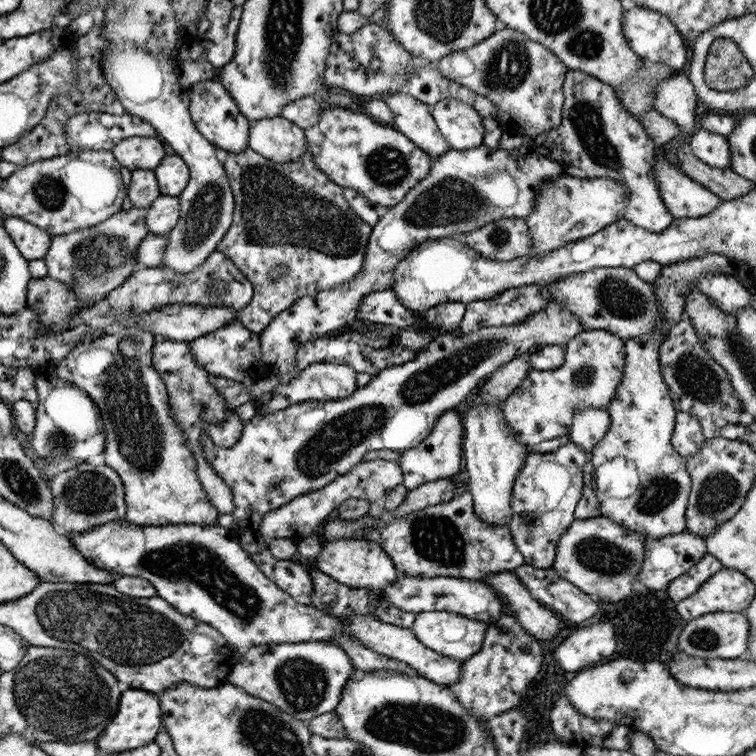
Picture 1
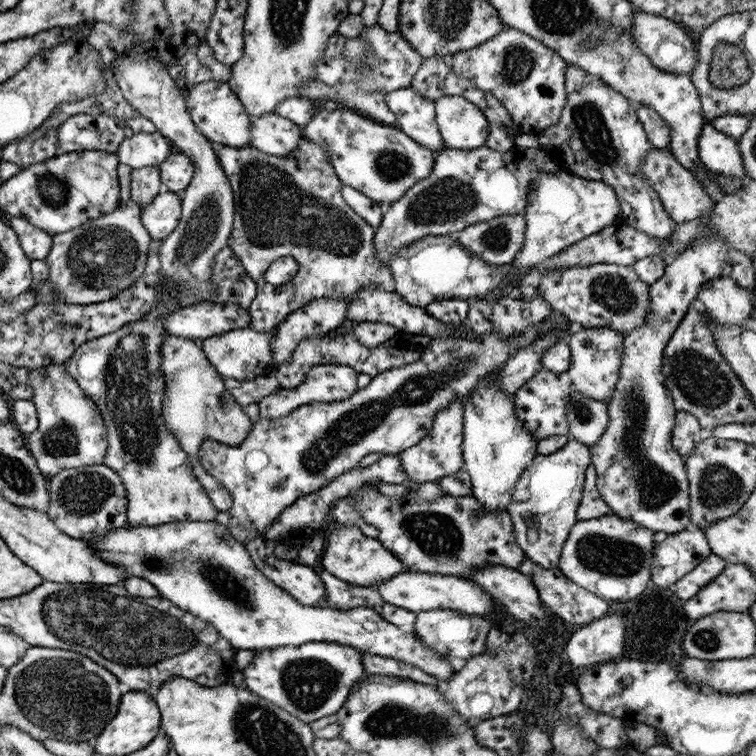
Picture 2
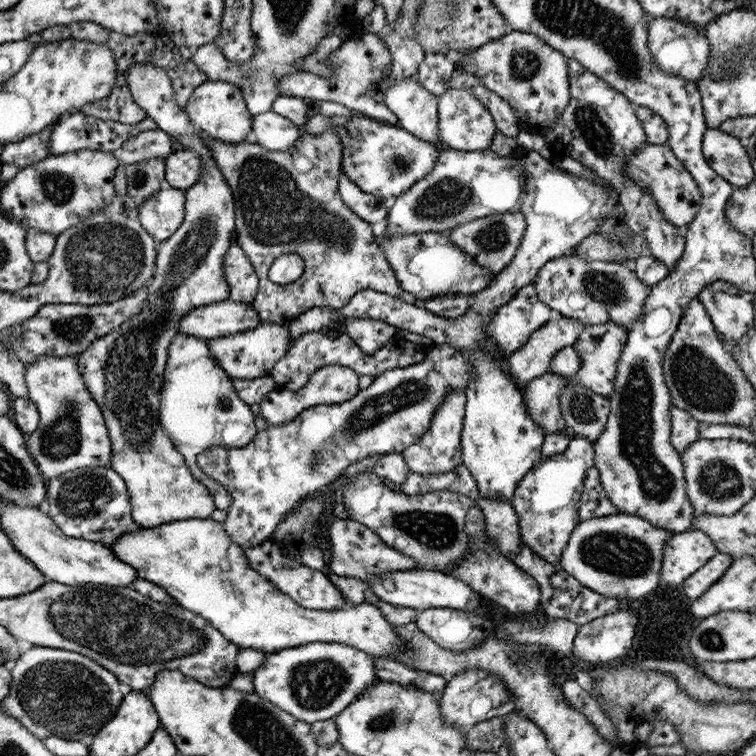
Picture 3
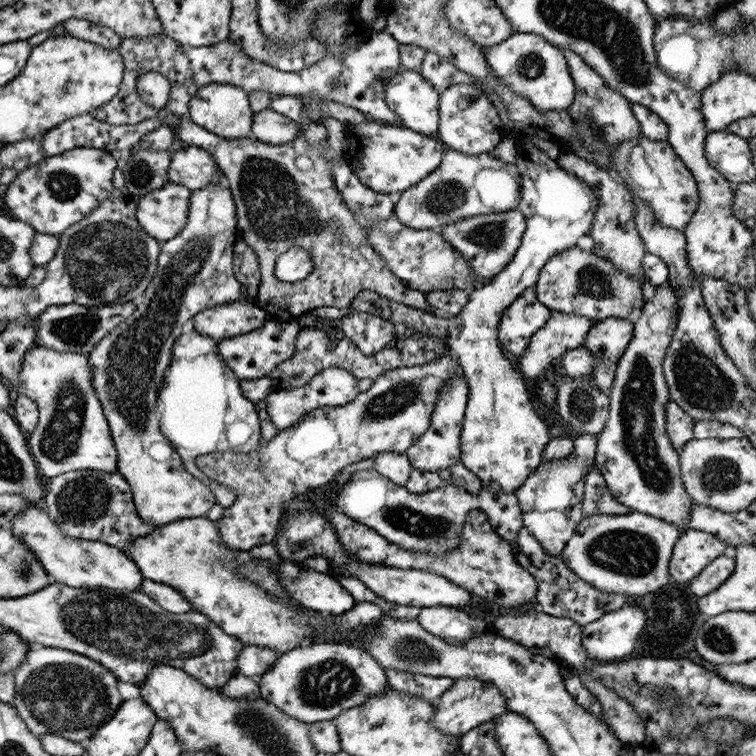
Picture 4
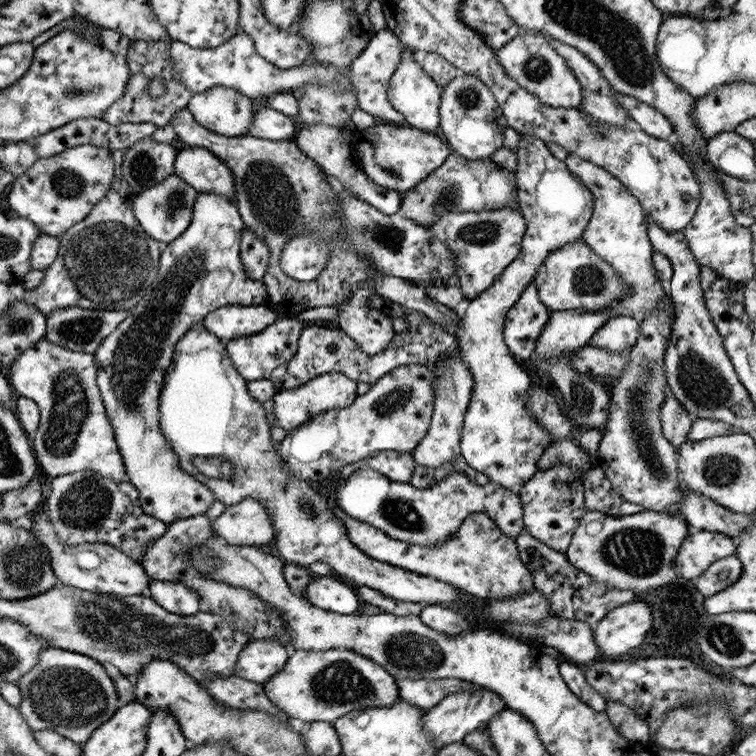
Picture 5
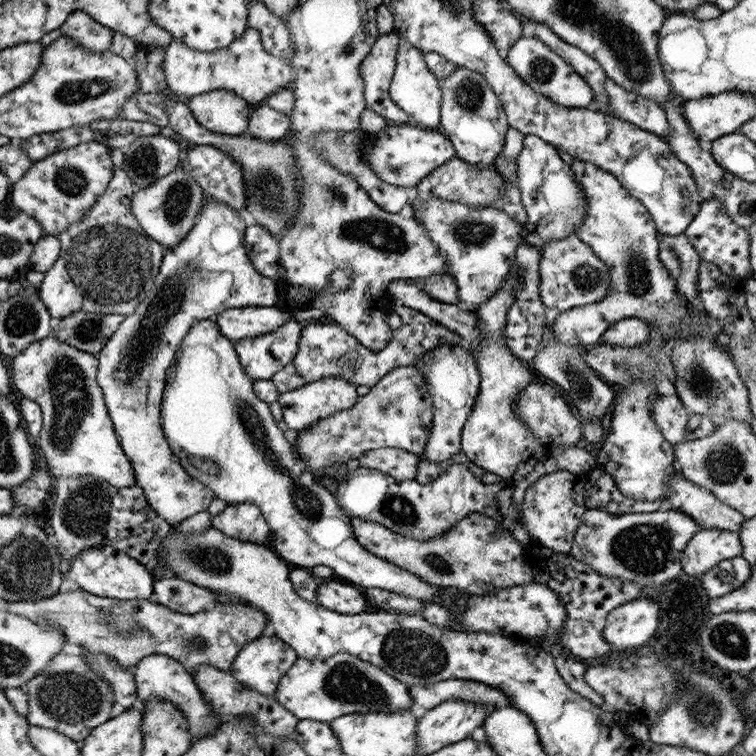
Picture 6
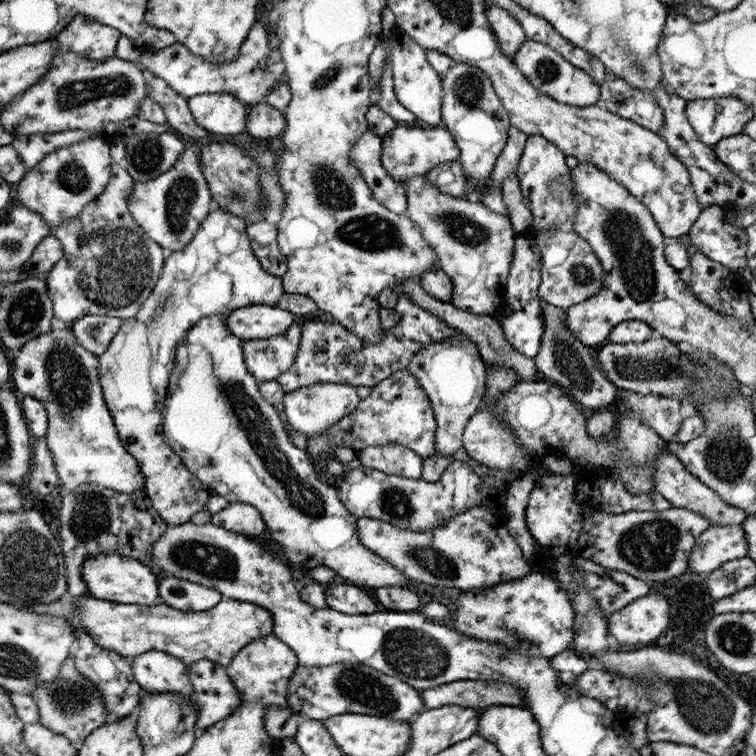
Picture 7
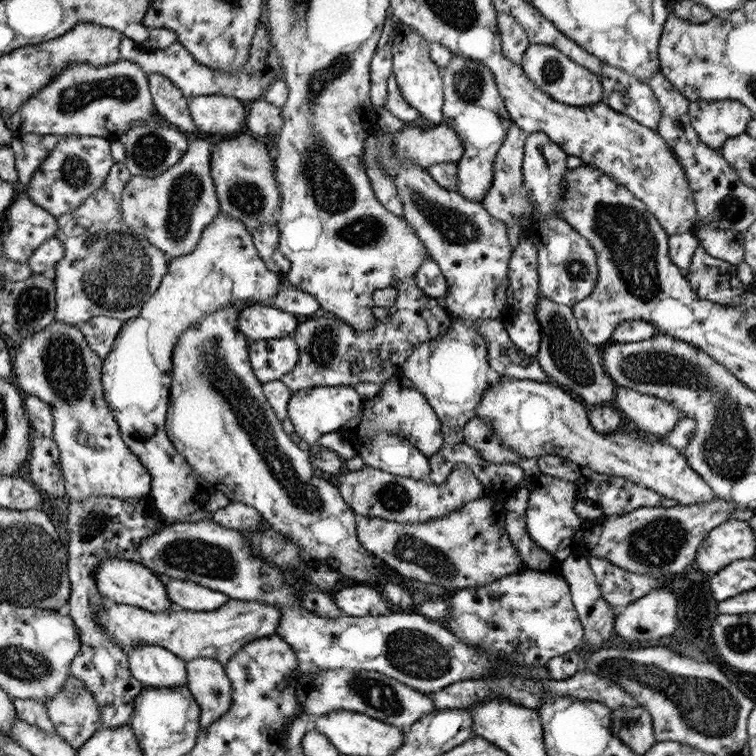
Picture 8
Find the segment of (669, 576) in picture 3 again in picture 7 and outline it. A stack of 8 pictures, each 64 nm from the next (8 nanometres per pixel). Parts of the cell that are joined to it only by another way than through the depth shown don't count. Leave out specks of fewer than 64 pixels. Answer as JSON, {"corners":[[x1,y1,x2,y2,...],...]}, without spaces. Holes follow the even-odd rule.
{"corners":[[742,523,711,525,703,530,689,550,688,569,708,574,730,560,747,557,747,541]]}

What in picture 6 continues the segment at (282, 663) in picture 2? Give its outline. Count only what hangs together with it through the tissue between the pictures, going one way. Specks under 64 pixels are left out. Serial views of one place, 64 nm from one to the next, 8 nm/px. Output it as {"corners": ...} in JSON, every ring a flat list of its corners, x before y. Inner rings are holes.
{"corners":[[333,654,323,662,297,656,288,672,277,682,273,699,298,720,309,719,324,723,353,712,391,714,397,710,414,708,406,684,351,654]]}

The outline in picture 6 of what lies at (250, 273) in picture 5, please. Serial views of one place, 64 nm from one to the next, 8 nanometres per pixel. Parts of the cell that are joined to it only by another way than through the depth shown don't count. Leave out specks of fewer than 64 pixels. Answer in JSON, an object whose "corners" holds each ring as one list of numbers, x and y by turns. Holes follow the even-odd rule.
{"corners":[[250,225,245,227,243,243,247,257,251,259,257,273,266,277,273,277,279,274,281,263,279,263,278,244,269,229,263,225]]}

